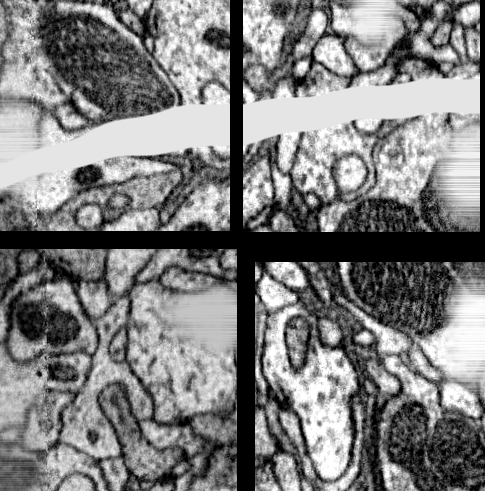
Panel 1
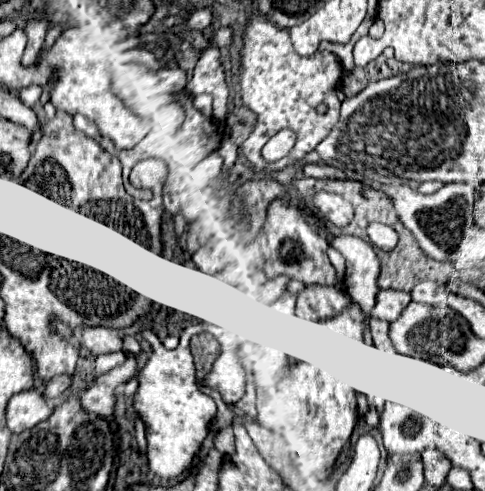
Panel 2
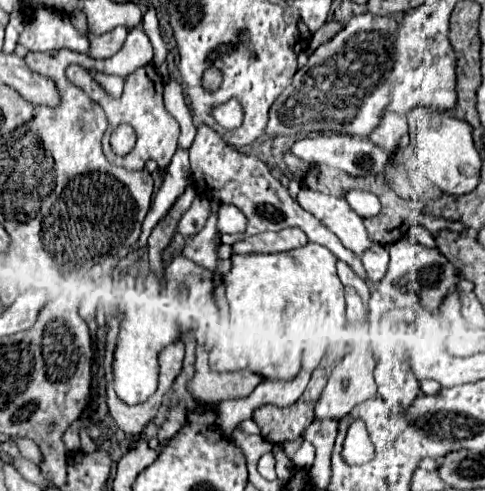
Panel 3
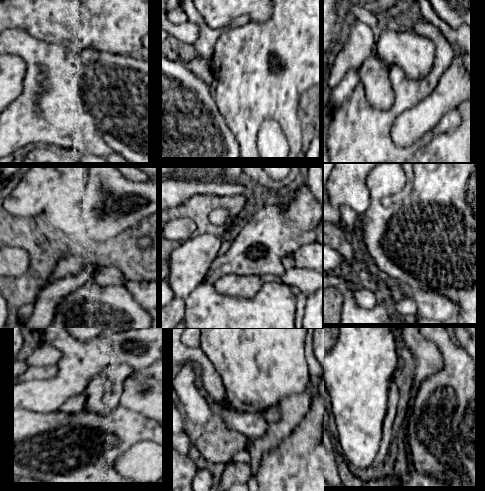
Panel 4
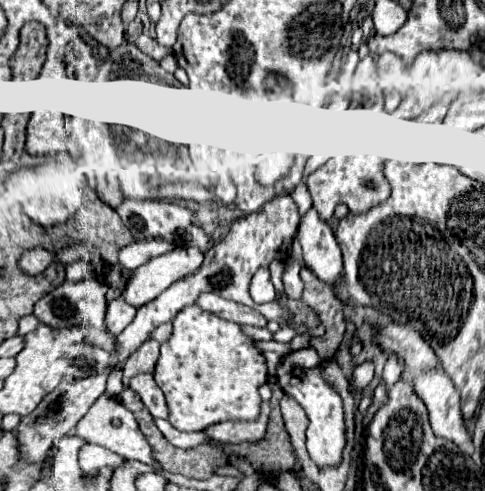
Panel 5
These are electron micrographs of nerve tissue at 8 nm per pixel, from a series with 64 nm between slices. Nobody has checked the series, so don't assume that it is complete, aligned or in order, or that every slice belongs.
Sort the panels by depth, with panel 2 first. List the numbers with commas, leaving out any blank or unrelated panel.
2, 4, 1, 3, 5

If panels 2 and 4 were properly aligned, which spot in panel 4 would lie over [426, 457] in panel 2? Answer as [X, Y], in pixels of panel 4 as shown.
[116, 376]

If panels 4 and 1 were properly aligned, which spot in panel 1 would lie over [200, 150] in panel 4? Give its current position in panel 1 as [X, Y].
[139, 98]

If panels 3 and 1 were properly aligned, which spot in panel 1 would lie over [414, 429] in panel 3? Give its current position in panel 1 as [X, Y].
[16, 481]

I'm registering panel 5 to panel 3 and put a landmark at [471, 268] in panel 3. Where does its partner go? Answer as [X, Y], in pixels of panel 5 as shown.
[27, 304]

